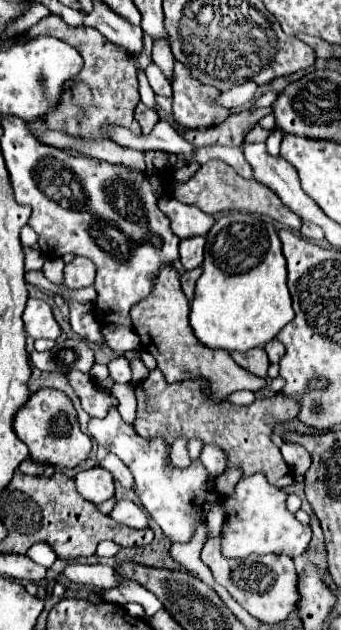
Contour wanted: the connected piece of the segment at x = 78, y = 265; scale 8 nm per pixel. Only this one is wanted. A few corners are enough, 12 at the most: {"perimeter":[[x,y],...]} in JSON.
{"perimeter":[[76,256],[64,266],[68,288],[88,288],[94,264]]}

